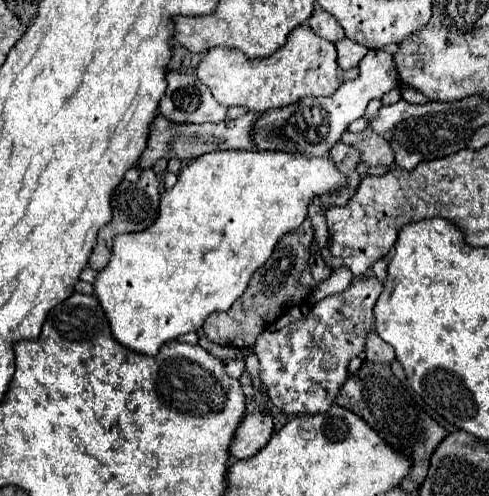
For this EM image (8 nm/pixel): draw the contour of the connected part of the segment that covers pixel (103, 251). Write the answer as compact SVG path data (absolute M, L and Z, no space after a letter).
M143 170L141 178L135 184L123 180L115 188L115 192L111 196L113 220L99 230L99 242L97 242L97 246L91 254L91 260L89 260L89 266L93 270L97 270L97 272L103 270L107 266L107 262L111 260L111 256L113 256L113 238L115 236L119 236L123 232L141 232L157 220L157 216L159 216L159 196L161 196L161 182L159 182L159 178L155 176L153 170Z

